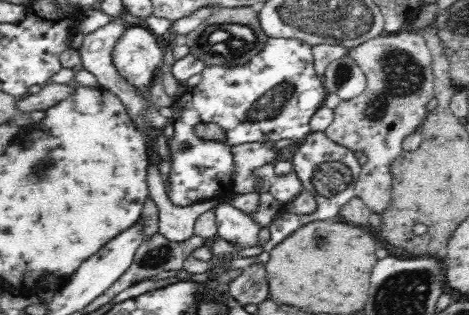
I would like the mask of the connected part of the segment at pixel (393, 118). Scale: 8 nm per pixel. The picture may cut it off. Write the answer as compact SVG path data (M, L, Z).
M414 30L384 34L354 47L350 56L355 59L366 75L365 90L355 98L341 101L334 109L333 122L324 130L326 137L335 144L344 146L351 152L363 154L363 166L355 183L356 196L363 199L372 212L383 212L392 198L391 164L403 154L403 140L411 136L411 132L419 131L427 118L427 104L435 98L434 73L432 70L432 54L424 36Z

